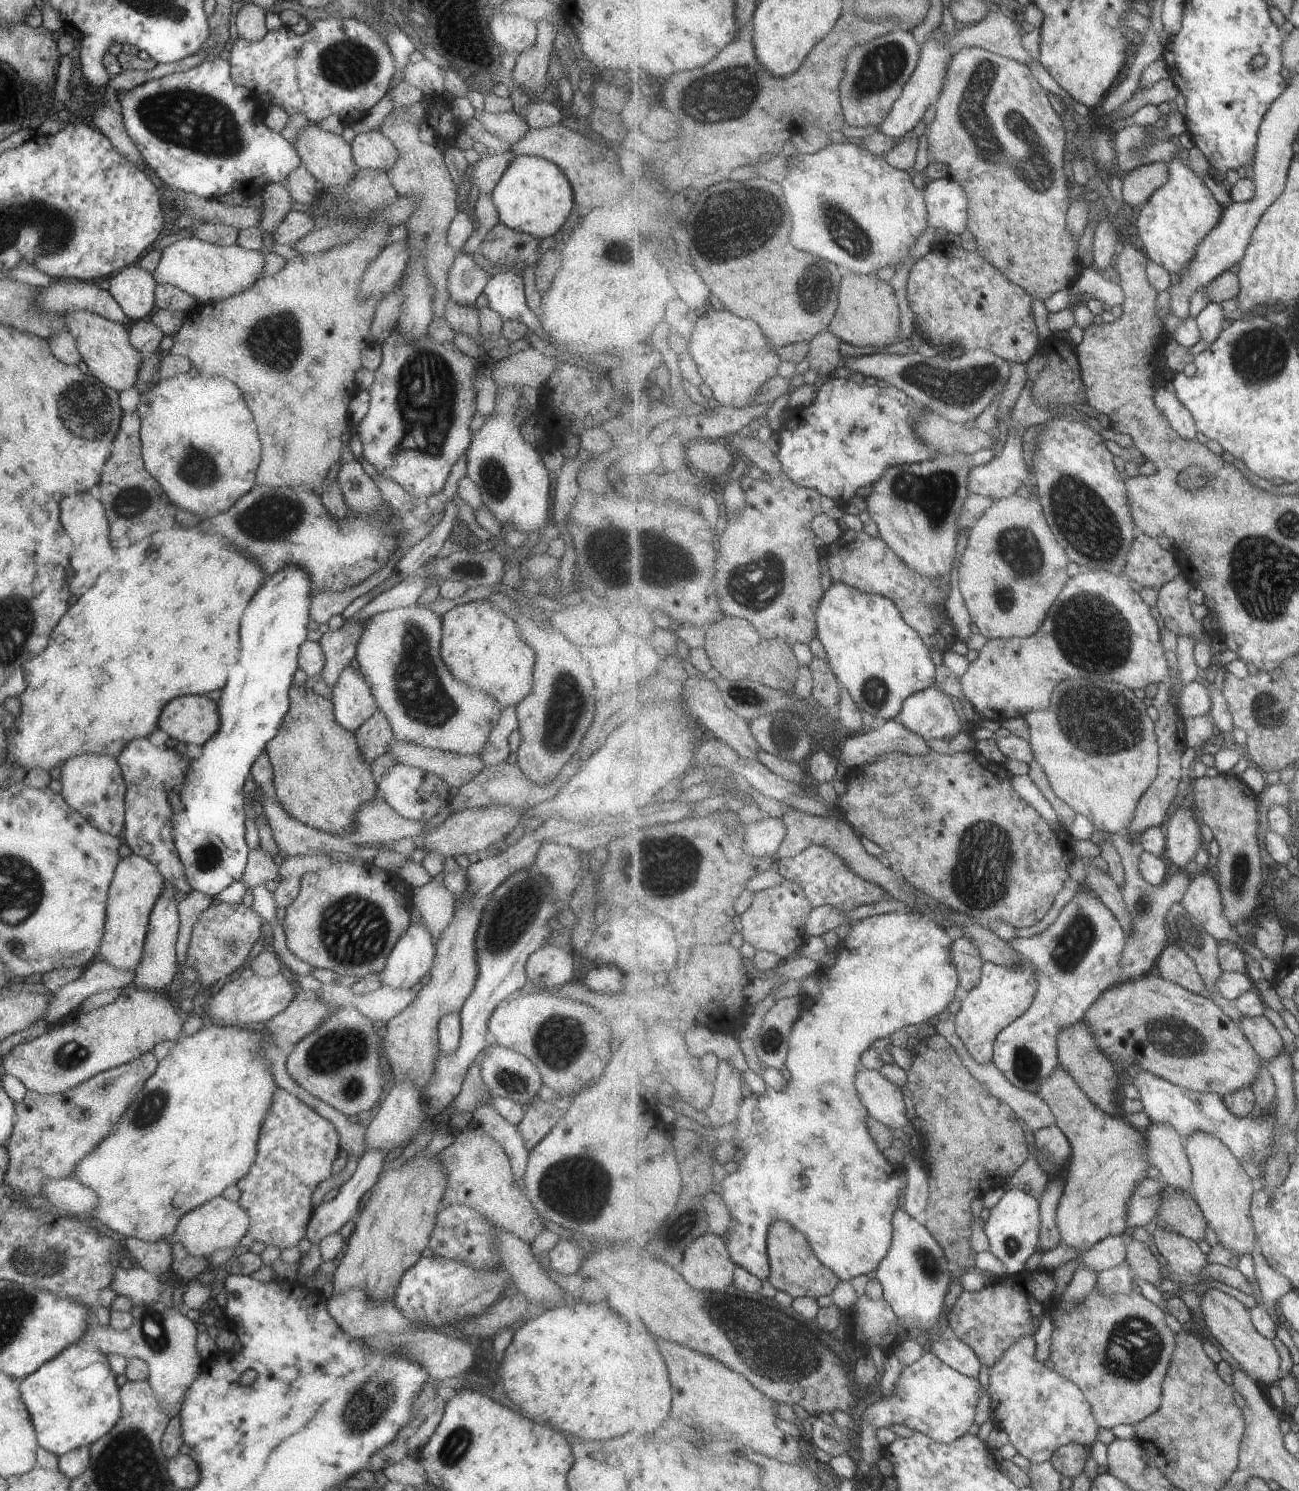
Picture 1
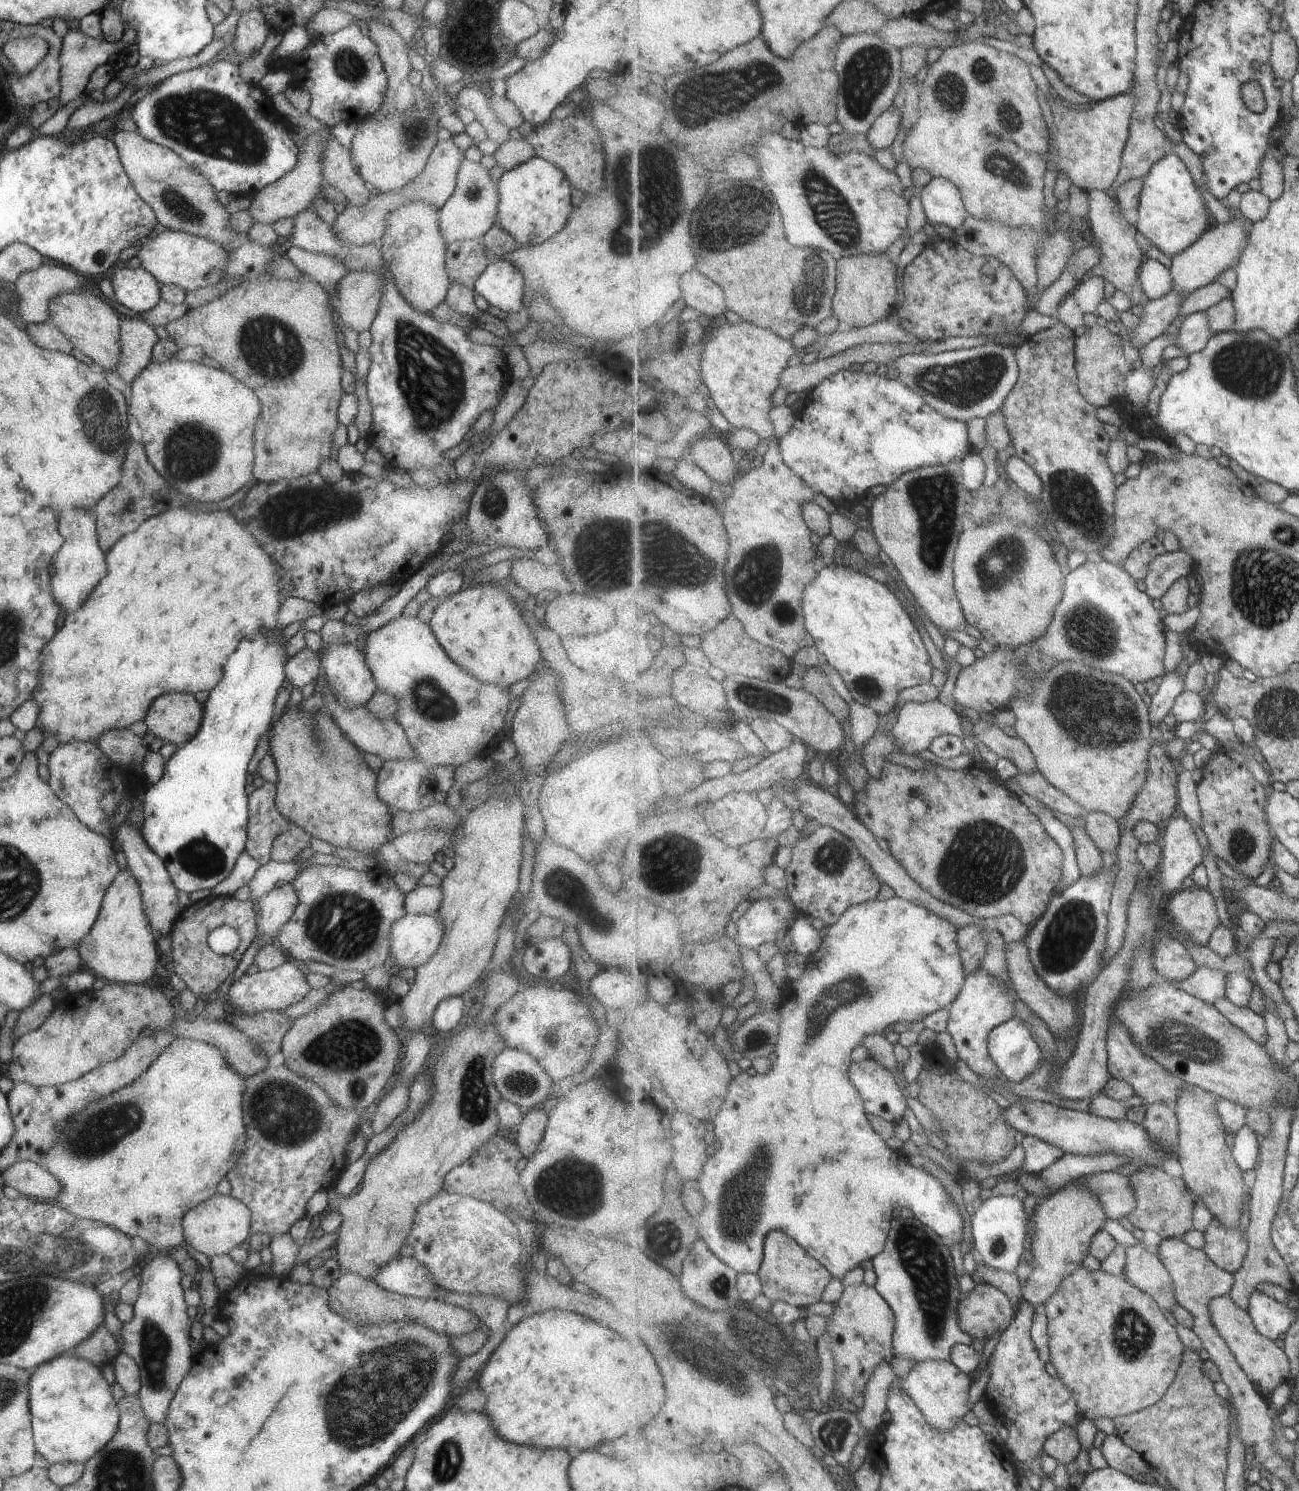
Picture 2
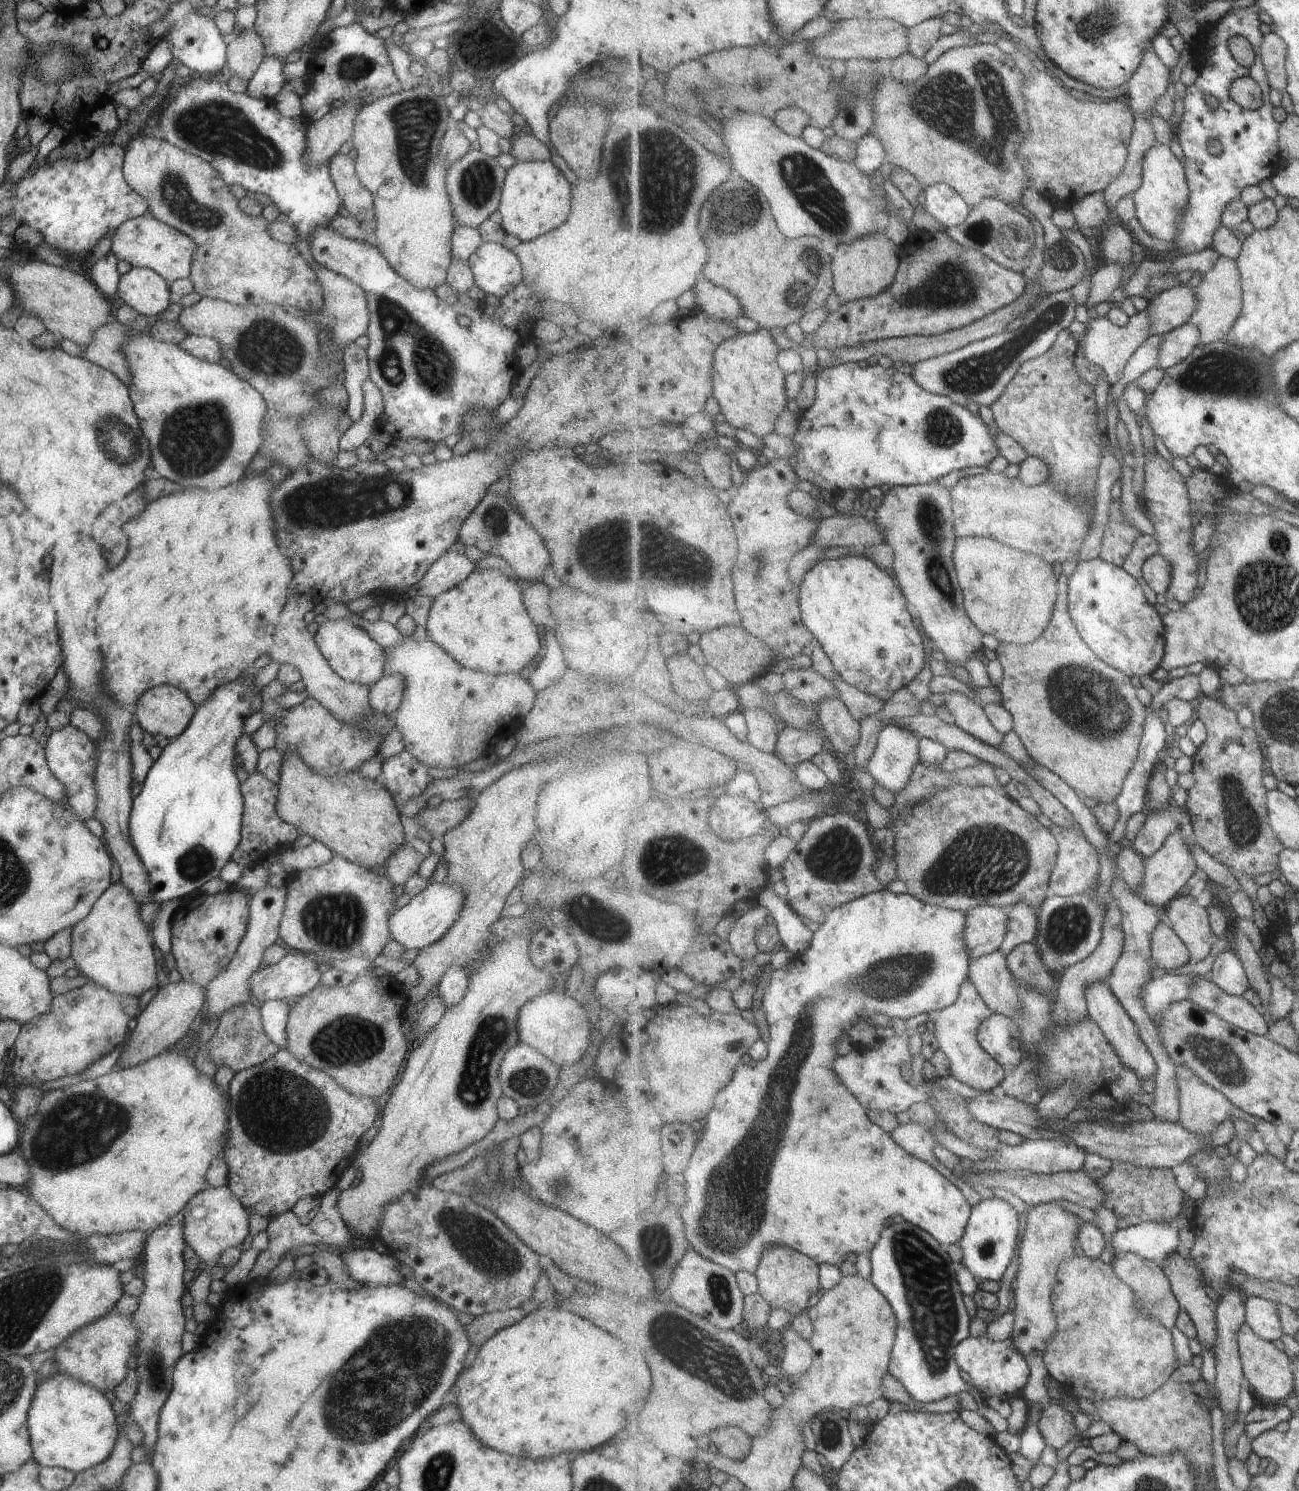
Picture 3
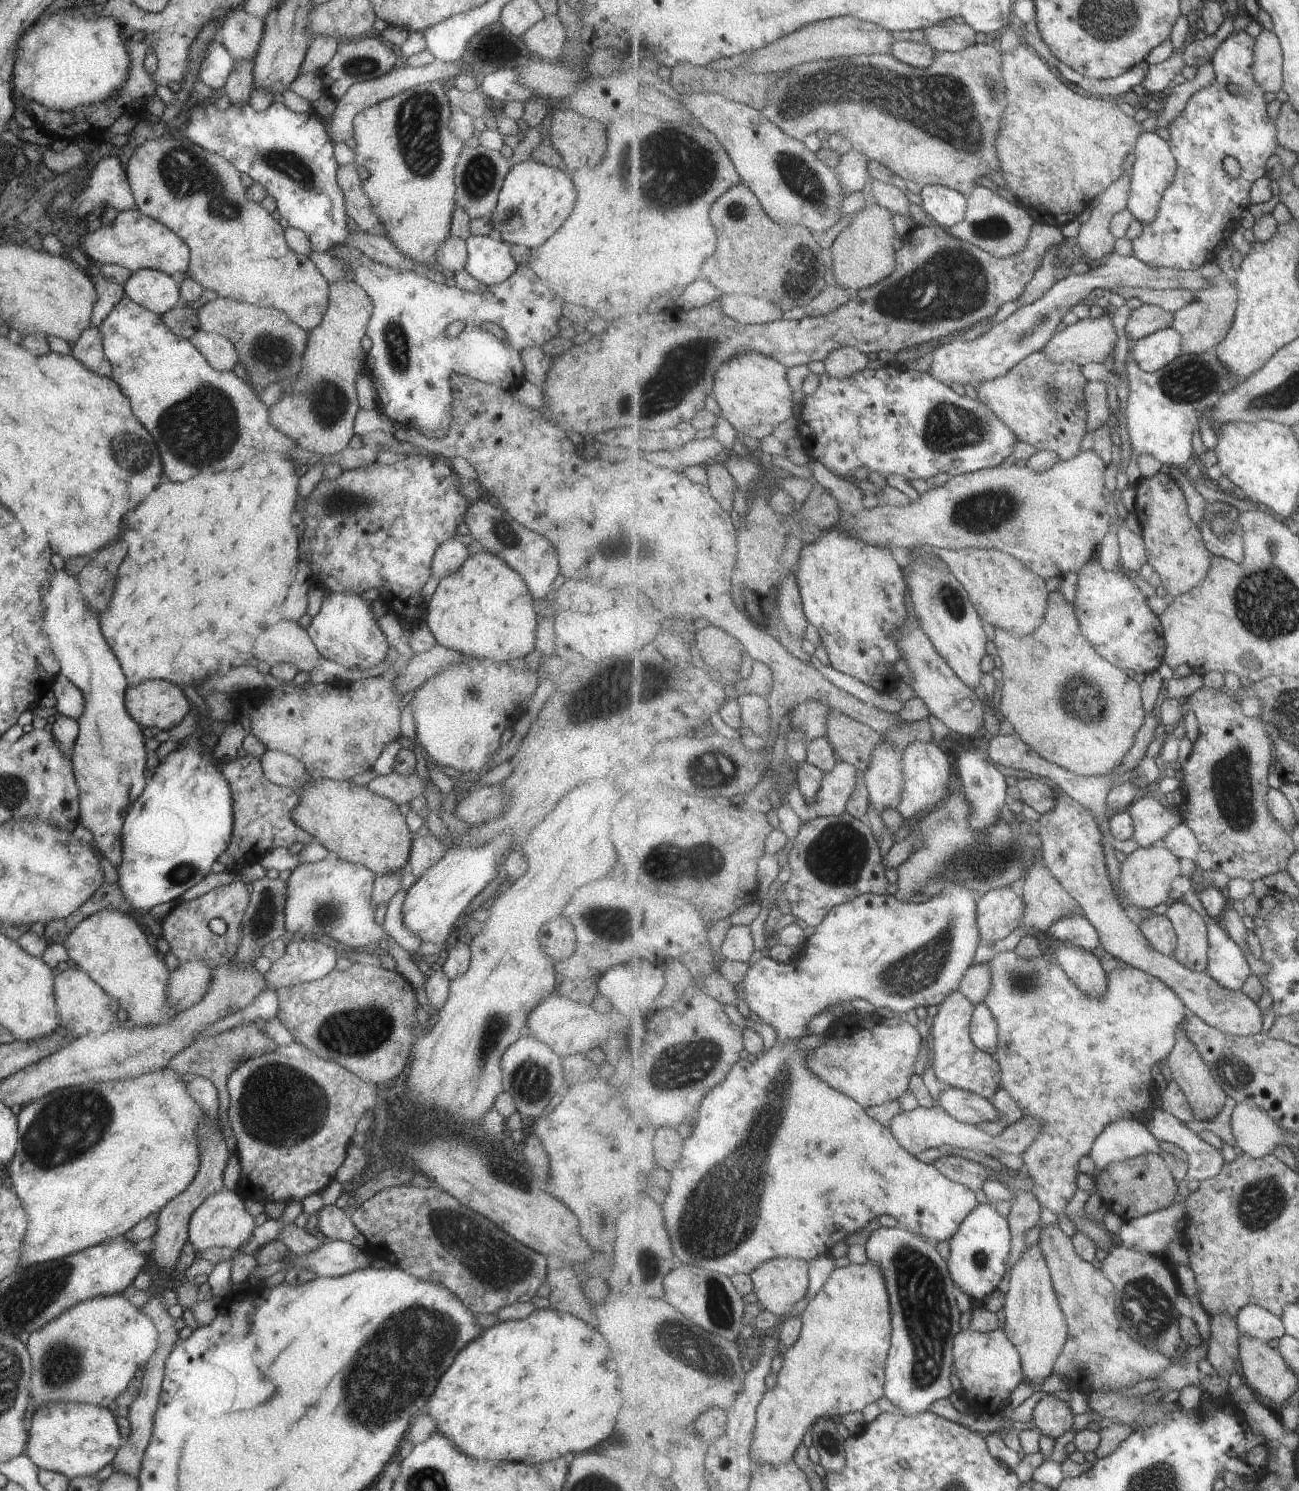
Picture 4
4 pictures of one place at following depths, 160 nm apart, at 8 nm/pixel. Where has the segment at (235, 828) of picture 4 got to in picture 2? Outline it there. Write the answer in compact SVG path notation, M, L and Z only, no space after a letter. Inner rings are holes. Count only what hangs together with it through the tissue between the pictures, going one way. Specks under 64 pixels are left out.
M265 781L246 797L248 819L243 851L261 866L270 860L273 839L289 824L275 808L275 791L275 783Z

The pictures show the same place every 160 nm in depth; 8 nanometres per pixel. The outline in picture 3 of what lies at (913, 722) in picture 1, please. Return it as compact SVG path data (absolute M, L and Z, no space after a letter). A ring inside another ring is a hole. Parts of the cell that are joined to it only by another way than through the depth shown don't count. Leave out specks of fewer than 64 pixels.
M897 723L887 725L881 732L868 772L875 782L893 794L907 786L913 776L913 766L920 762L919 738L907 727Z

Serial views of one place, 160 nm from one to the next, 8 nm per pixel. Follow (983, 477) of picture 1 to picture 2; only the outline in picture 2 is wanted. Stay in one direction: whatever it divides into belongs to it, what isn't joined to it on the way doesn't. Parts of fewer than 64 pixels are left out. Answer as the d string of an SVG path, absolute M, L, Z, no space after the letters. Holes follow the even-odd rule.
M1014 453L1006 460L1003 474L1011 480L1011 484L1037 499L1040 498L1044 487L1041 477L1031 465L1019 458L1019 455Z

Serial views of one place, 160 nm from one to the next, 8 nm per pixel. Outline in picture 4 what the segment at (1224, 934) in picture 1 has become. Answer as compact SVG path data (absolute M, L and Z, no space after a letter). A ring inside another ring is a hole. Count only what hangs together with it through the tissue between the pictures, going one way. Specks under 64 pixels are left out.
M1181 899L1170 904L1166 916L1172 920L1178 940L1172 956L1190 970L1207 973L1207 950L1211 947L1201 914Z

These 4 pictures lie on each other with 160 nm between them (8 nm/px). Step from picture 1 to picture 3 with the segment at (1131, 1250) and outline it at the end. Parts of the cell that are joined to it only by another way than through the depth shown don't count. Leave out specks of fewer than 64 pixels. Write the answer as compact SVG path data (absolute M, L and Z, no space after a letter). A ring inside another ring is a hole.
M1119 1253L1111 1254L1110 1256L1113 1258L1113 1268L1116 1275L1123 1282L1132 1286L1133 1290L1143 1301L1148 1301L1149 1310L1154 1313L1153 1316L1157 1317L1161 1321L1161 1324L1168 1329L1175 1327L1182 1306L1179 1304L1164 1270L1156 1262L1137 1253Z

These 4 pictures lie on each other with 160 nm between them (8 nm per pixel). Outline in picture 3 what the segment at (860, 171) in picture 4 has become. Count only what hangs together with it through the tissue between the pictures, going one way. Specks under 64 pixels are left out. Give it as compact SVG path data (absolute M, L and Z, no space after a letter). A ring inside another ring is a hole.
M867 133L855 144L857 158L854 163L865 174L873 175L885 162L888 162L888 154L882 140L873 133Z

